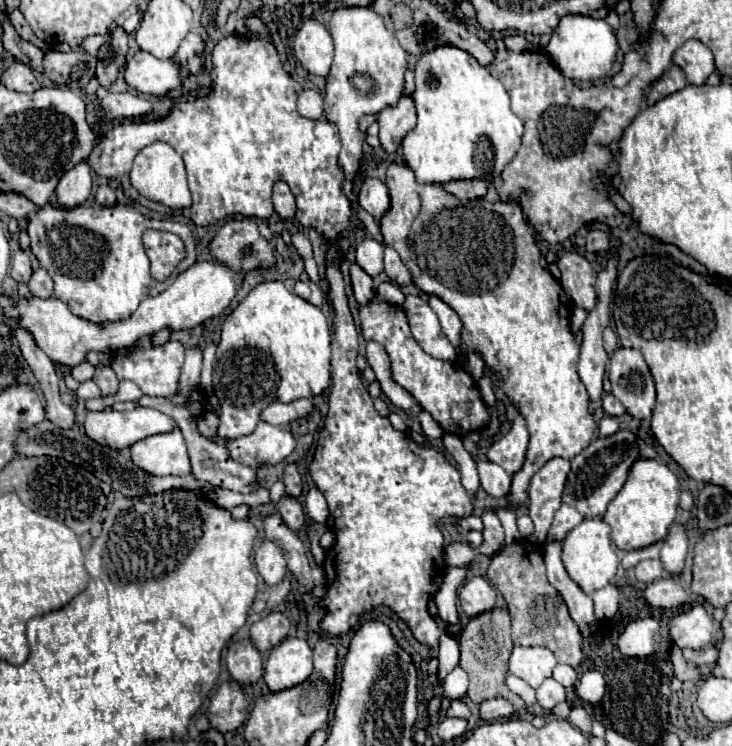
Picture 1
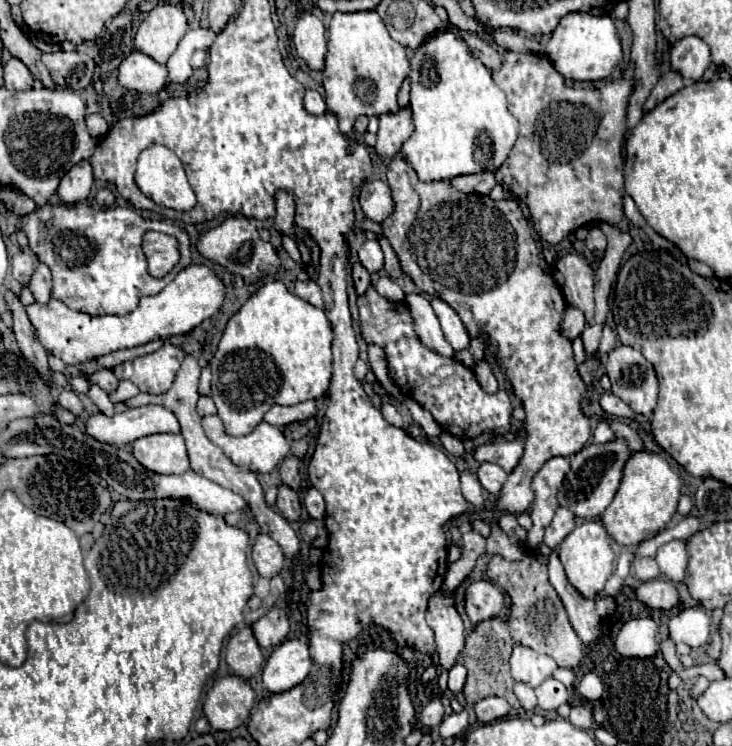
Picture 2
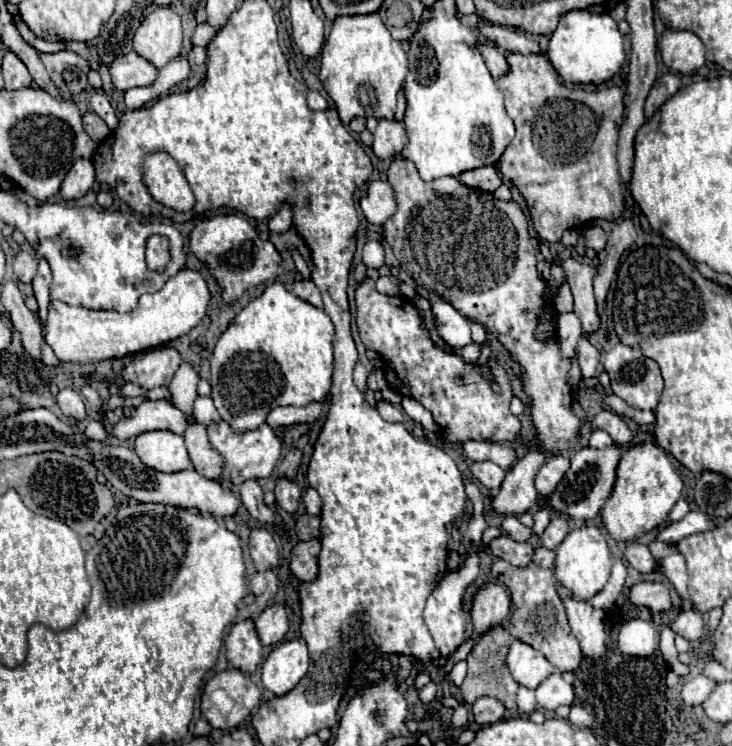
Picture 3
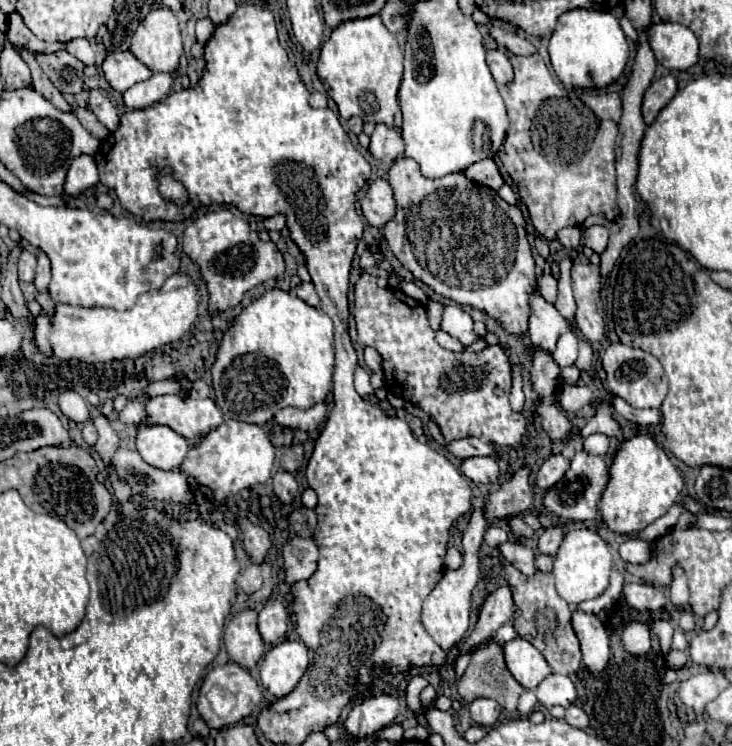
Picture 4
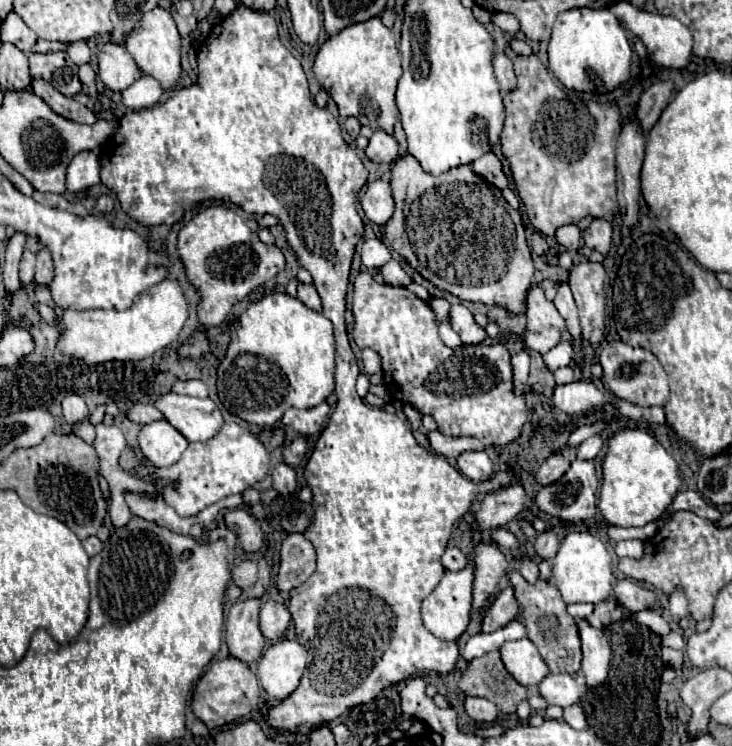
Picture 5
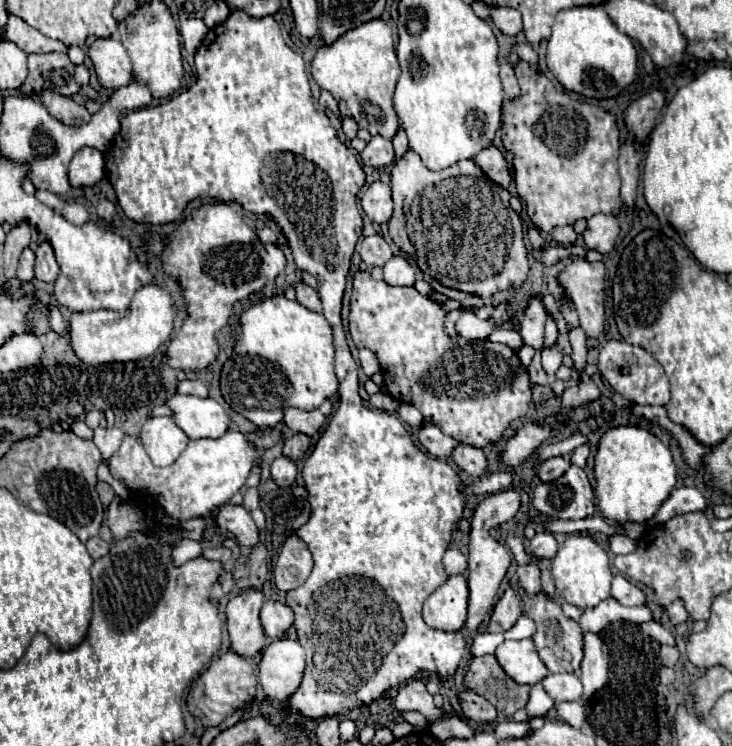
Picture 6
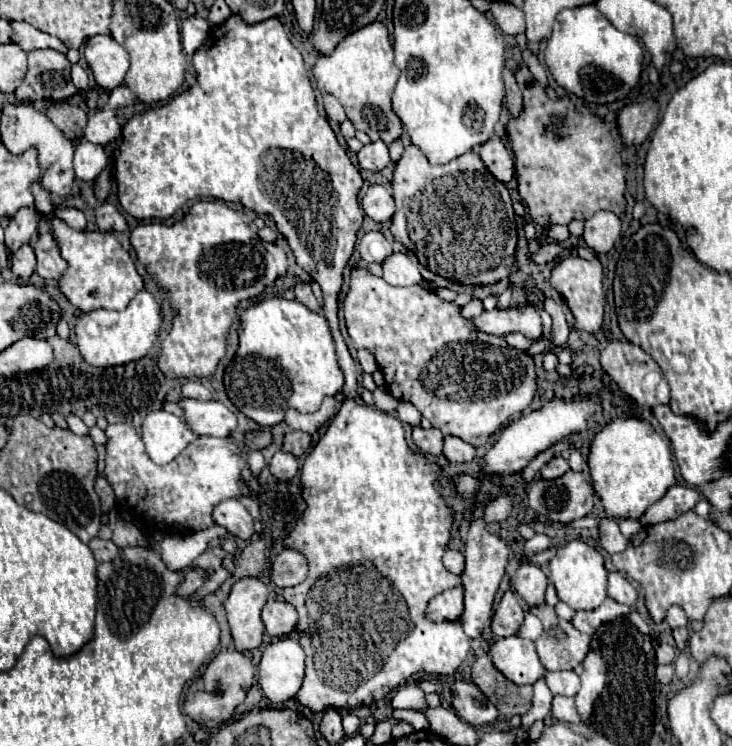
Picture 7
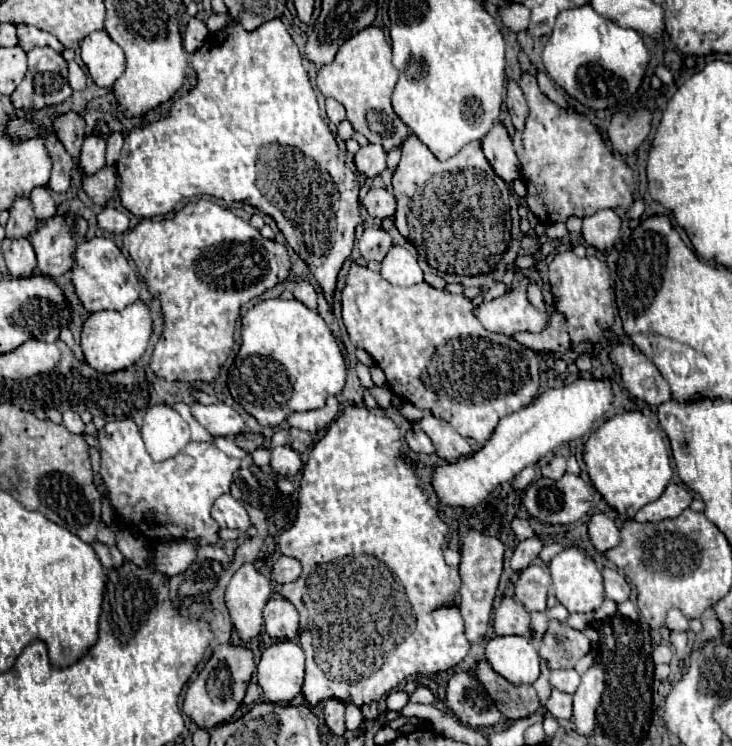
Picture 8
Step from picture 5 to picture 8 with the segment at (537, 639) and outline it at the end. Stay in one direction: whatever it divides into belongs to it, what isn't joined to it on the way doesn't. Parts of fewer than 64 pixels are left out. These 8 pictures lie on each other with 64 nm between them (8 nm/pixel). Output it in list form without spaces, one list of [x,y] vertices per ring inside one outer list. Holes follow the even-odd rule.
[[[552,620],[544,638],[540,640],[540,656],[548,660],[550,668],[574,668],[576,662],[588,654],[590,640],[580,632],[558,620]]]

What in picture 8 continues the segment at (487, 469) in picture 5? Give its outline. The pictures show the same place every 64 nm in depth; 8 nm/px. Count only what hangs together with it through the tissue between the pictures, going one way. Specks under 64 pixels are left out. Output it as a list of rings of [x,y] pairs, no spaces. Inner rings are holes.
[[[420,418],[420,420],[414,420],[410,422],[412,430],[422,430],[426,432],[434,446],[436,446],[436,454],[448,462],[452,460],[458,460],[460,456],[468,456],[472,454],[472,448],[470,444],[446,422],[446,420],[440,420],[440,418]]]

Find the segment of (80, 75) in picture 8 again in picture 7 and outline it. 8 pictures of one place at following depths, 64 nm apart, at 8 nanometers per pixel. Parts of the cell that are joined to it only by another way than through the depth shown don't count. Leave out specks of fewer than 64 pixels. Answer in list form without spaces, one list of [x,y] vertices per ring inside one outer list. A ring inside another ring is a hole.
[[[72,64],[72,82],[78,90],[84,90],[88,86],[88,74],[78,64]]]

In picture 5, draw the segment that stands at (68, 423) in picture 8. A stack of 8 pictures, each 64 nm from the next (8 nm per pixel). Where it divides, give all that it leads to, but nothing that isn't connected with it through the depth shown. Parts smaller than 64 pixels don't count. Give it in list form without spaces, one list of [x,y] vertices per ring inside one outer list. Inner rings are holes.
[[[82,420],[80,424],[76,424],[72,432],[74,432],[76,436],[80,436],[80,438],[82,438],[84,442],[88,442],[88,444],[92,444],[92,442],[94,442],[94,436],[96,436],[94,426],[90,424],[90,420]]]

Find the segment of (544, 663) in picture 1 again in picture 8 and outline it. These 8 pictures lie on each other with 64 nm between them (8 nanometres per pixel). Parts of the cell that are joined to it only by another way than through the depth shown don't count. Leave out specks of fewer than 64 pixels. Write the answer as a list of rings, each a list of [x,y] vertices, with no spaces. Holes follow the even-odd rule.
[[[496,636],[490,638],[486,648],[486,660],[490,662],[490,666],[504,676],[508,682],[512,682],[514,686],[520,684],[532,684],[538,676],[540,676],[540,656],[538,650],[534,646],[532,640],[524,640],[524,636]]]

